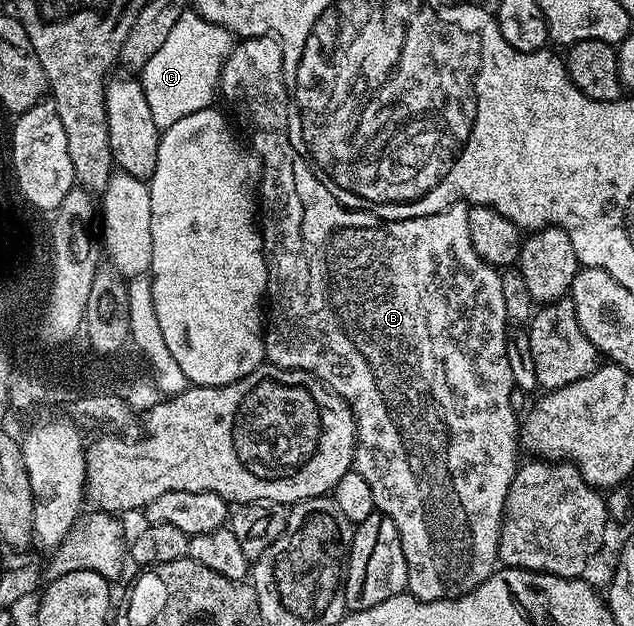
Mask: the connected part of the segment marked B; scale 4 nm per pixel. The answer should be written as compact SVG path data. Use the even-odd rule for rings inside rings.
M270 35L247 37L232 46L229 57L221 69L218 94L221 96L221 99L224 99L224 101L231 106L232 112L230 111L230 114L233 116L233 119L233 114L235 114L236 119L234 119L234 122L236 124L239 122L240 125L251 134L249 147L250 150L258 155L259 166L261 168L261 178L257 188L257 195L261 200L262 207L261 234L263 237L263 254L267 257L267 295L269 296L269 314L265 319L266 327L263 336L263 353L266 362L272 367L284 367L290 371L309 372L310 375L322 381L328 389L338 393L351 407L351 412L355 415L355 457L353 460L353 470L361 473L361 477L365 477L365 481L369 485L369 490L373 492L376 512L380 515L393 517L393 525L397 525L399 536L401 537L401 549L405 553L405 561L407 562L407 591L409 594L411 594L413 598L420 599L426 603L429 601L441 601L442 599L456 599L462 595L467 595L473 589L477 589L477 585L485 582L497 569L497 564L499 563L499 534L501 533L501 525L503 524L503 510L505 509L505 501L509 493L509 485L513 481L516 466L521 459L521 444L519 442L521 423L517 415L515 419L515 407L511 404L511 394L516 394L517 388L513 381L513 369L509 369L509 357L507 356L509 320L505 313L505 297L501 294L501 281L503 280L503 276L496 268L489 266L477 253L477 249L473 247L473 240L469 235L468 204L460 201L449 205L443 211L438 211L425 217L413 217L412 219L382 219L368 211L354 211L351 207L341 206L337 201L337 197L333 197L333 193L329 193L329 189L325 189L325 185L321 185L321 181L315 176L307 160L301 157L301 153L297 153L293 149L293 145L289 141L289 117L291 116L293 104L290 95L287 93L285 81L283 80L283 47L278 39Z

